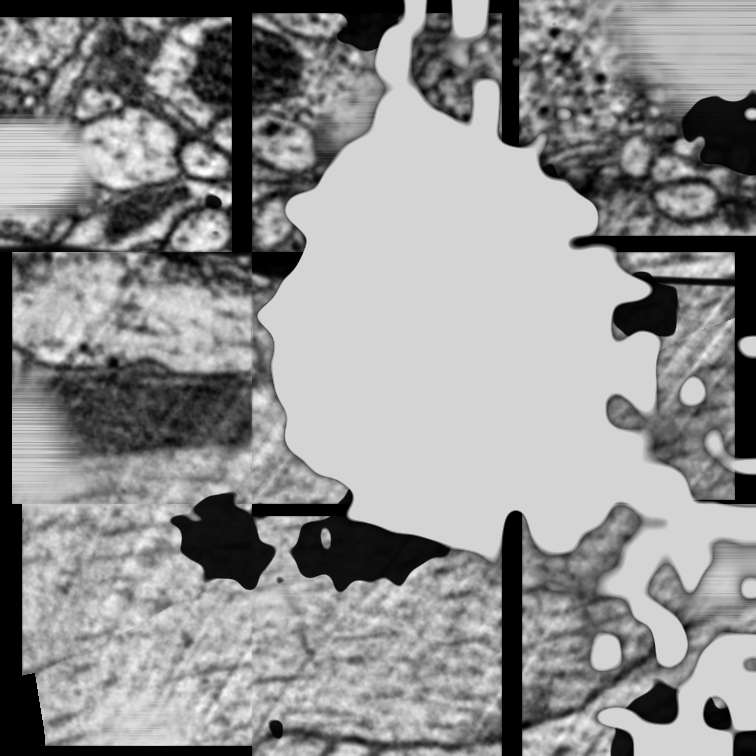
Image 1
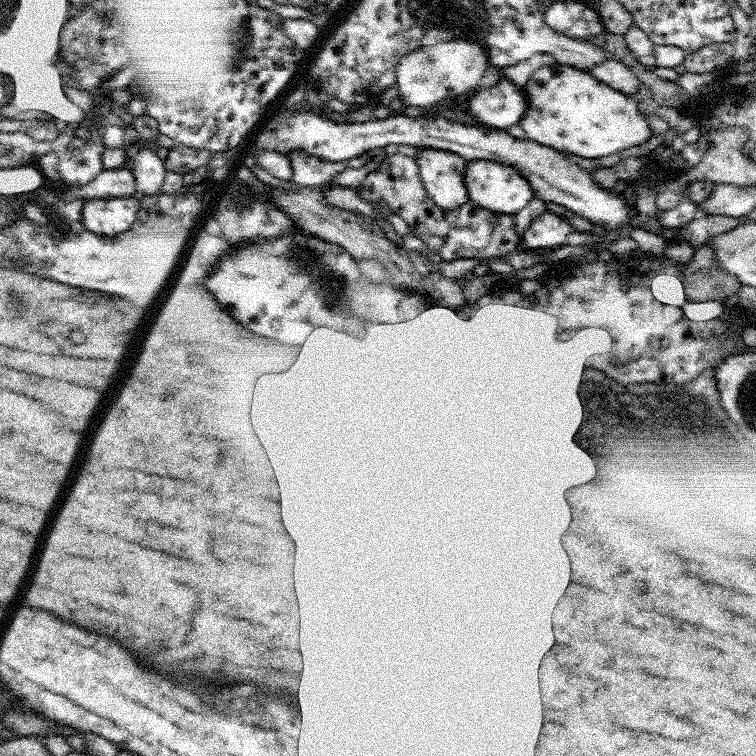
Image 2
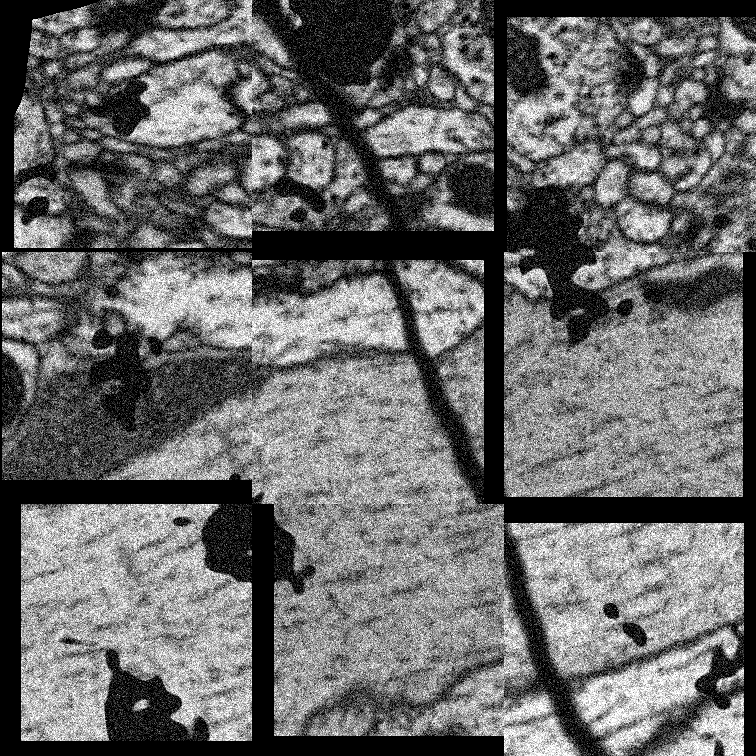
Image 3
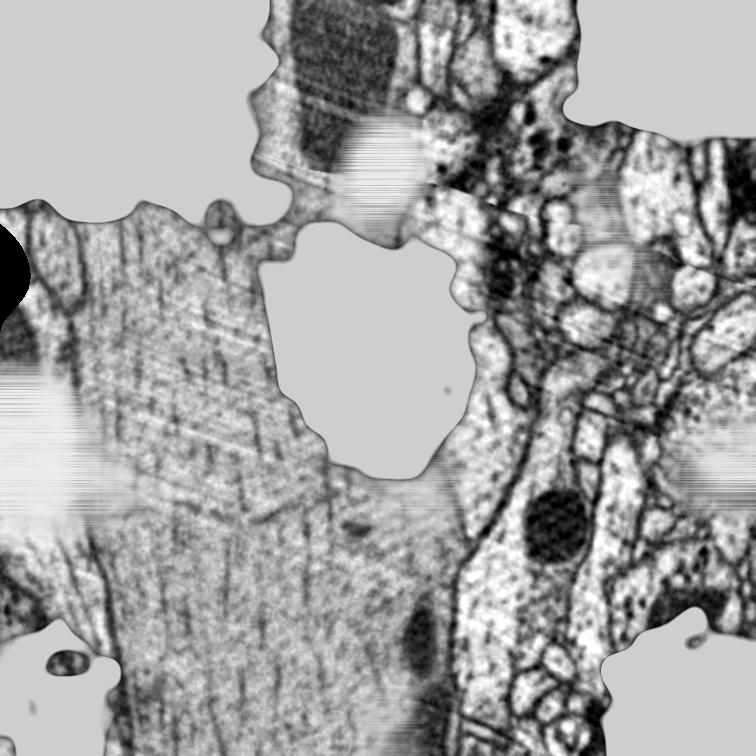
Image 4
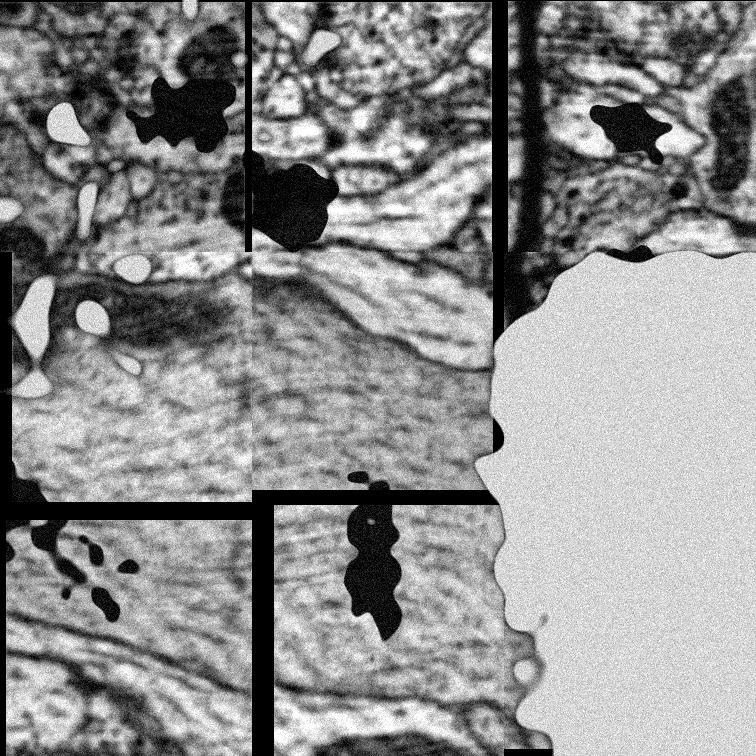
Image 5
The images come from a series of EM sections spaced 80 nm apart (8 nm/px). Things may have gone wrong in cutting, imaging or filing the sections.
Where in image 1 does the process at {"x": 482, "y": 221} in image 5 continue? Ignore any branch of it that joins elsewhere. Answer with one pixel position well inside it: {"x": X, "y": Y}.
{"x": 273, "y": 218}

